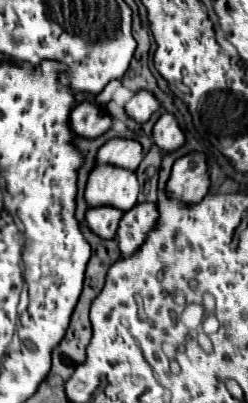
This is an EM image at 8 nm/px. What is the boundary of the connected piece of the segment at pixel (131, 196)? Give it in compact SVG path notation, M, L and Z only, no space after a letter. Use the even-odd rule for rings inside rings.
M99 166L89 174L85 202L89 208L111 206L127 212L137 204L137 194L139 182L135 172L115 166Z

